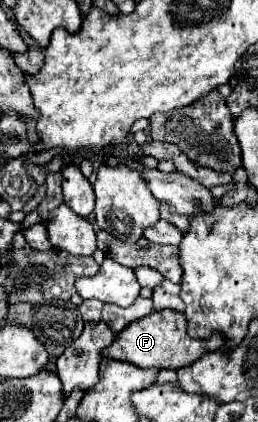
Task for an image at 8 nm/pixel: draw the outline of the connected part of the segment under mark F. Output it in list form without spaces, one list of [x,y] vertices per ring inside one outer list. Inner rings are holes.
[[[155,311],[149,317],[143,317],[141,321],[133,321],[133,325],[127,325],[113,341],[113,345],[109,345],[107,349],[103,349],[103,357],[109,359],[117,359],[117,361],[125,361],[143,369],[155,367],[155,369],[181,369],[191,365],[193,361],[197,361],[199,357],[203,357],[205,353],[211,351],[219,351],[223,347],[223,339],[219,333],[215,333],[211,339],[191,339],[187,335],[187,319],[183,313],[179,311]]]

